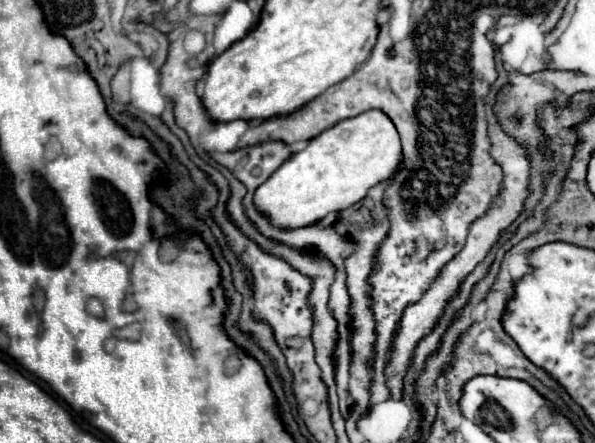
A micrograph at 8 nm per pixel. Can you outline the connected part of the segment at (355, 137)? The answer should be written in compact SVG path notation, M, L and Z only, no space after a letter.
M368 110L324 130L320 136L312 138L304 150L288 158L256 188L254 206L276 228L304 228L362 200L368 188L388 180L398 170L400 160L400 138L392 120L380 110Z

